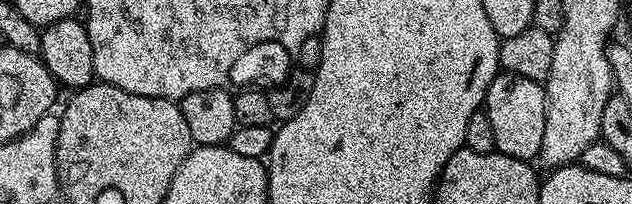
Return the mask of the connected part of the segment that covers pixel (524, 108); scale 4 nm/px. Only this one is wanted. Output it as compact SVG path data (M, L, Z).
M501 72L490 84L488 95L484 97L482 109L490 116L490 128L494 128L494 144L501 154L517 158L523 162L535 159L542 148L542 132L546 132L546 108L548 96L545 87L534 80L526 80L526 76Z

